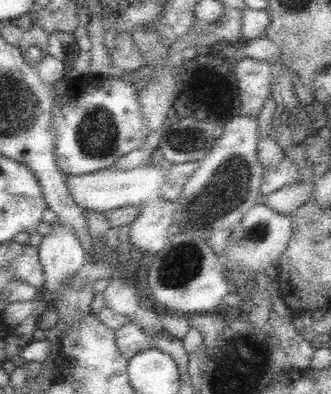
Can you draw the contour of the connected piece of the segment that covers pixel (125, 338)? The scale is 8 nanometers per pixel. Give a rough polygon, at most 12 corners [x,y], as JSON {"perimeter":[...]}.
{"perimeter":[[135,320],[115,331],[116,345],[130,359],[156,348],[151,336]]}

